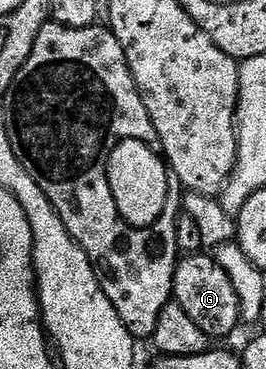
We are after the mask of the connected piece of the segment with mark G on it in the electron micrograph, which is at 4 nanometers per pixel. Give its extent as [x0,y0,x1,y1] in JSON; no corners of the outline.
[172,253,242,341]

